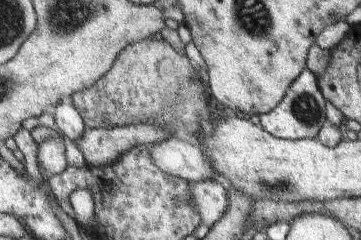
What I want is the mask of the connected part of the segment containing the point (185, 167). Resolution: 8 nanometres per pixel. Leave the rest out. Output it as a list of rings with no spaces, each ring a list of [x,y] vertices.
[[[169,137],[152,147],[151,156],[160,169],[190,183],[218,179],[217,171],[200,142],[194,145]]]

